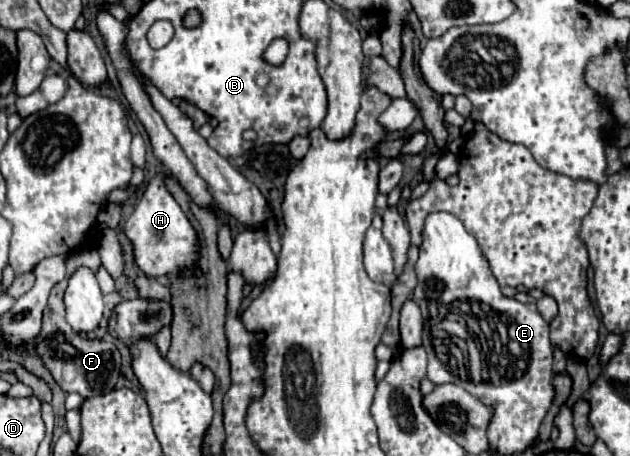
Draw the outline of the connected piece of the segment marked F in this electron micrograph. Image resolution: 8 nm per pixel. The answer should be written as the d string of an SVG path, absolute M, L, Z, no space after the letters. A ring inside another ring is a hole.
M85 248L81 252L75 252L69 258L67 278L61 280L59 284L55 284L55 288L49 294L49 302L47 302L47 308L43 314L43 330L37 338L37 354L43 358L45 366L49 368L49 372L57 380L57 384L63 388L63 392L77 392L83 398L91 398L91 396L107 394L115 388L115 382L119 378L119 368L121 368L121 356L119 356L119 350L115 348L113 342L85 340L65 320L63 294L67 288L67 280L71 276L71 272L75 272L75 268L81 268L81 266L87 266L93 272L97 272L97 268L101 266L97 248ZM69 348L71 348L71 352L69 352Z

